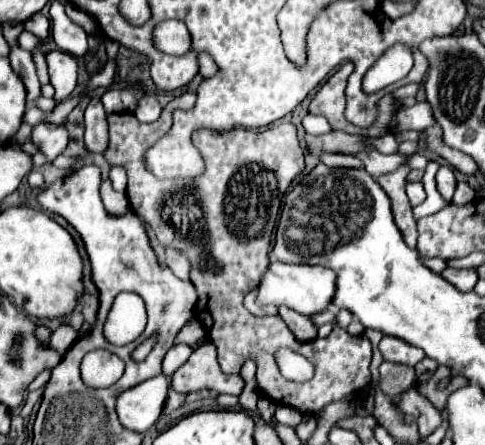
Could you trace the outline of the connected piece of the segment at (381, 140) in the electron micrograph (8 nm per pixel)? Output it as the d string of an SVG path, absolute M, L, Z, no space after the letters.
M388 133L384 137L369 138L368 144L384 154L398 153L398 143L394 134Z

